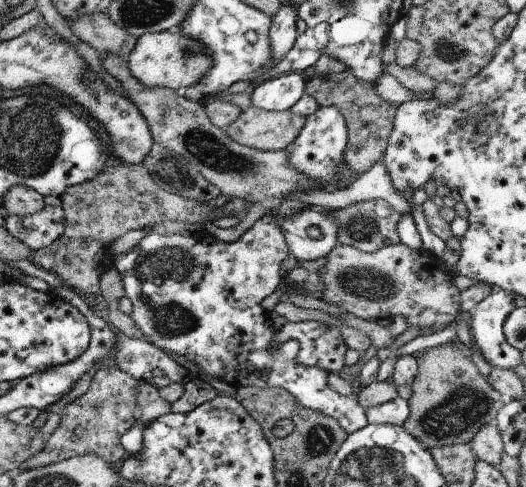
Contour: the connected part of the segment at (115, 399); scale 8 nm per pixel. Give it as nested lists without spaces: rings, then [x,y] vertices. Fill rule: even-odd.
[[[101,366],[92,374],[87,392],[61,408],[59,425],[45,439],[44,448],[23,462],[19,470],[43,467],[62,459],[86,454],[99,456],[101,460],[111,462],[116,467],[127,456],[121,446],[120,436],[135,423],[131,415],[136,405],[135,386],[137,380],[123,370]]]

